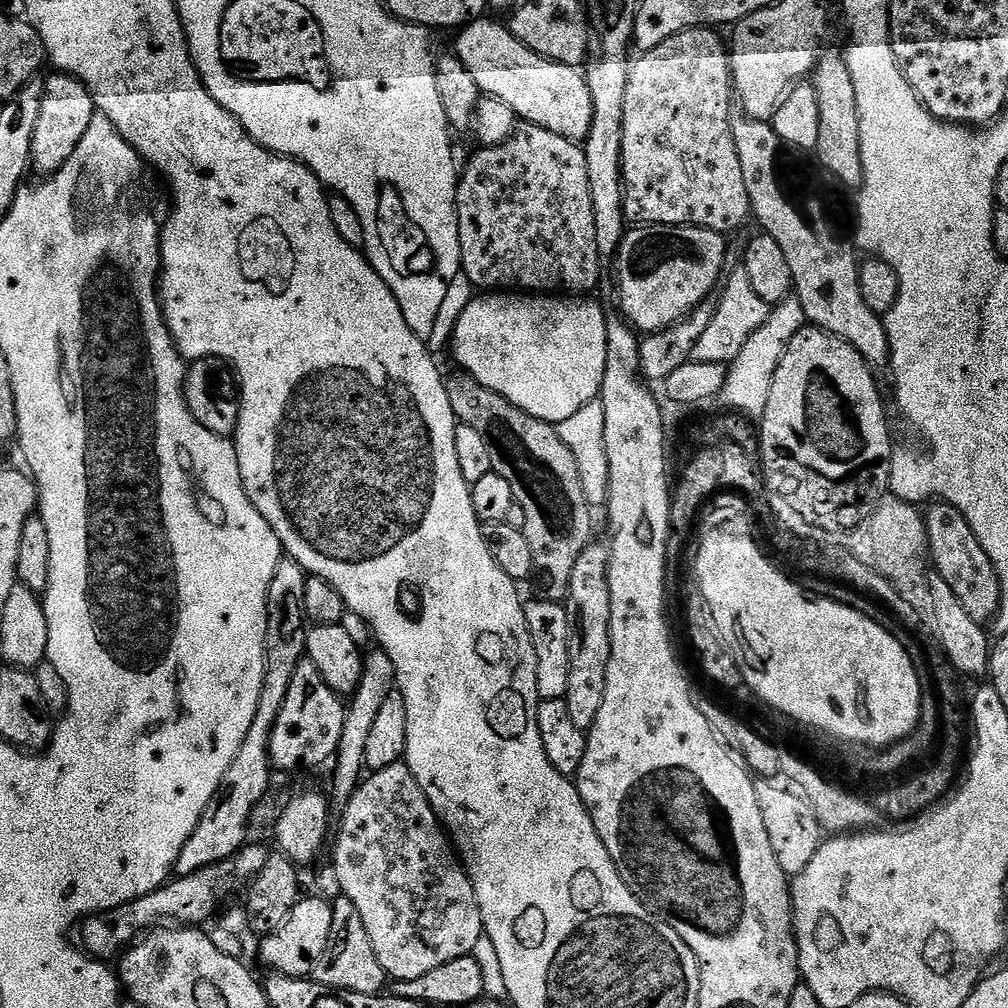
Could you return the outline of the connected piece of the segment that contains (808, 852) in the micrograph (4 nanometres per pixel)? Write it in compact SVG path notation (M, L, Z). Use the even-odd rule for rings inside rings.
M760 782L756 785L756 797L758 806L762 810L762 822L766 822L766 834L770 838L770 846L774 846L774 858L778 858L778 866L789 878L795 878L810 866L810 861L814 859L814 854L818 854L822 843L822 829L814 810L804 801L799 791L789 790L787 787L779 788L776 782Z

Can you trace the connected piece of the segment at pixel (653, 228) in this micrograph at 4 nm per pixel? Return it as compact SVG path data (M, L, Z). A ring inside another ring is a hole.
M669 224L629 227L614 257L616 284L620 287L620 308L624 311L623 319L631 324L637 333L651 334L661 332L663 328L677 324L679 320L689 316L701 302L717 291L725 275L730 244L724 240L727 240L725 233L705 228L675 228Z

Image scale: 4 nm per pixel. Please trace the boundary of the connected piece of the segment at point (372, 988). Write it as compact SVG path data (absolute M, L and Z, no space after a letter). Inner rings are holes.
M343 894L337 895L337 900L333 899L331 905L330 938L322 958L318 958L314 966L311 979L336 994L353 992L375 996L383 993L386 977L382 962L378 962L378 954L374 954L374 946L370 942L370 934L366 934L366 922L362 922L362 914L358 914L358 906Z

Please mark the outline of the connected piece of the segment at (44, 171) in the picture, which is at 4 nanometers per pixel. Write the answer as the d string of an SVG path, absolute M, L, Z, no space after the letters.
M53 71L51 75L52 77L44 80L42 110L38 114L38 123L34 129L30 165L33 173L41 172L39 175L44 178L51 176L72 157L90 122L98 114L90 90L86 90L81 80L75 80L65 72Z

